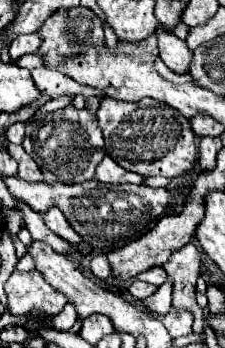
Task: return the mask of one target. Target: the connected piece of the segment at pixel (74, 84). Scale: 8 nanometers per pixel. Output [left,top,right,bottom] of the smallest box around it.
[16,55,102,99]

